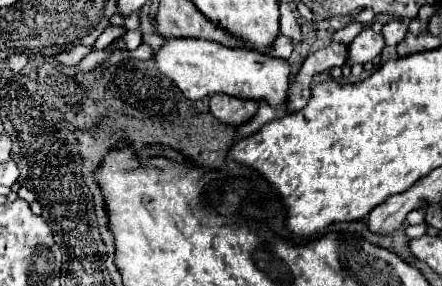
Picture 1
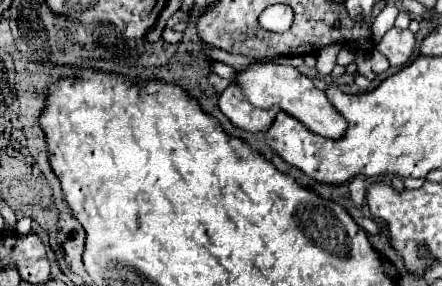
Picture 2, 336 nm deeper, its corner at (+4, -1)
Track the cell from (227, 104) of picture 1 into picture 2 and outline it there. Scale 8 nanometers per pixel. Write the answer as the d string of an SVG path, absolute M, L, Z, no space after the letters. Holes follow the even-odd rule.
M228 86L220 98L218 98L220 112L236 126L246 132L266 132L266 128L274 122L276 114L280 112L278 106L272 106L272 110L260 110L252 104L244 102L244 96L240 94L238 86Z

